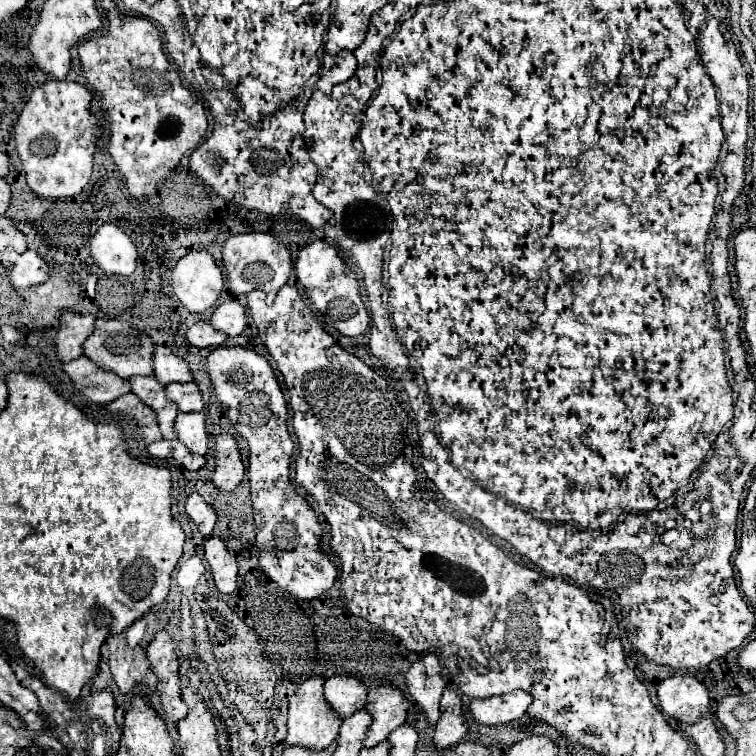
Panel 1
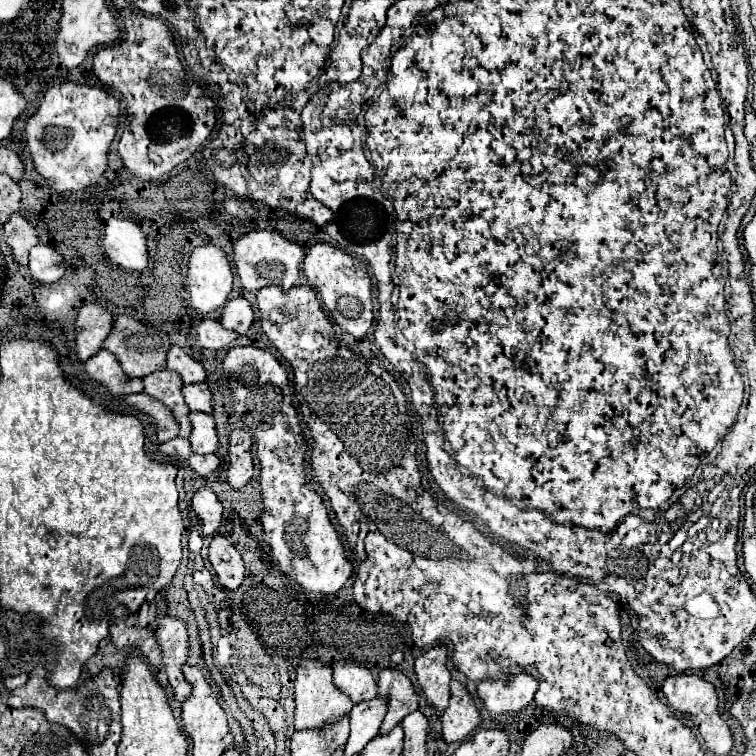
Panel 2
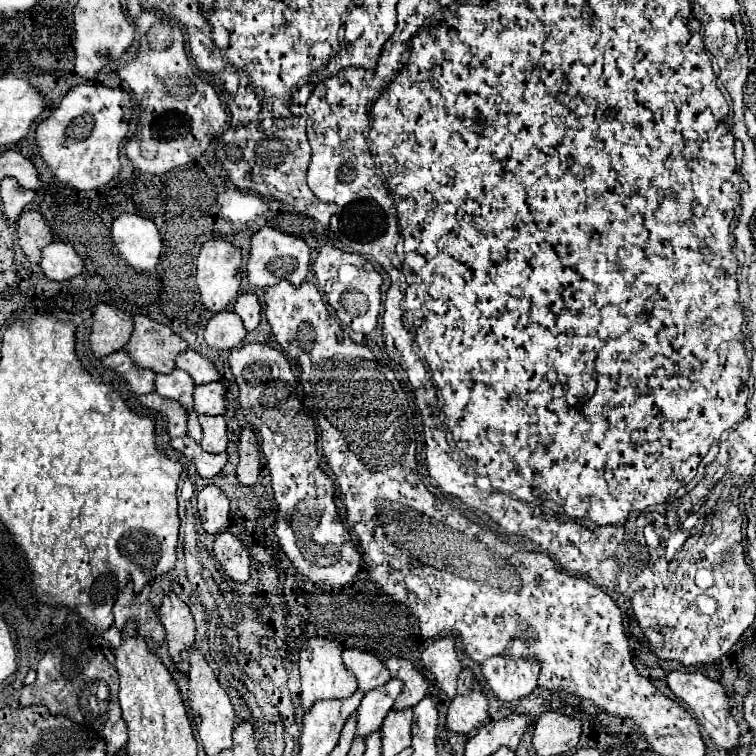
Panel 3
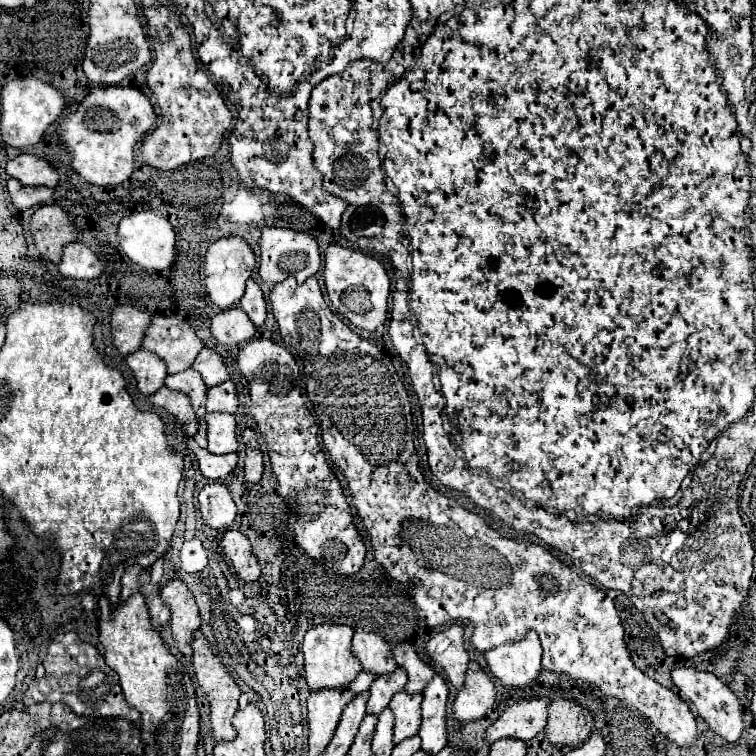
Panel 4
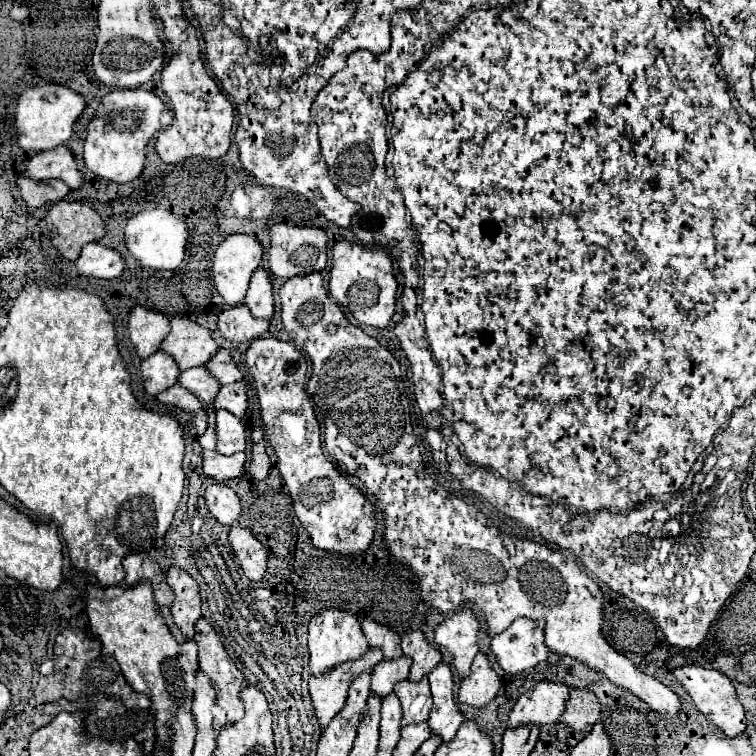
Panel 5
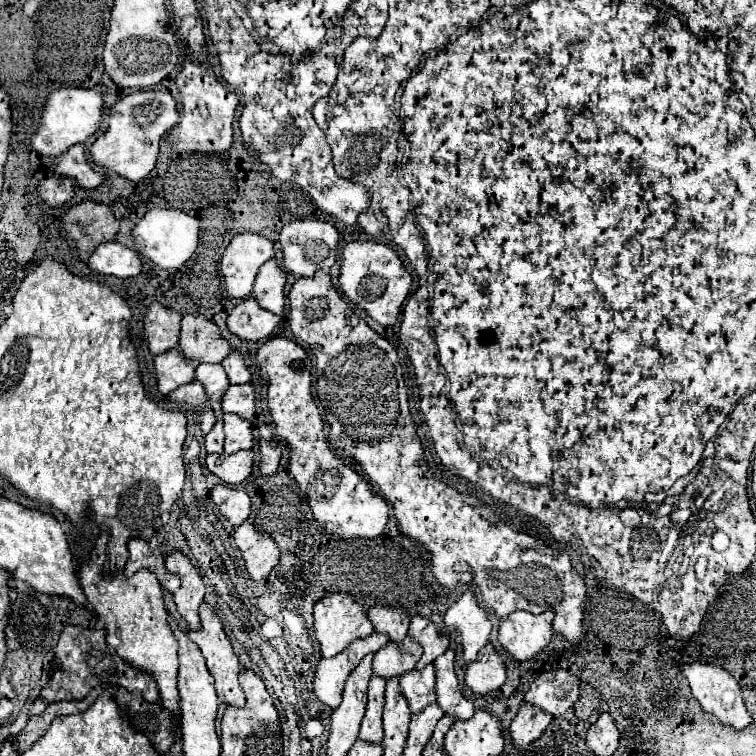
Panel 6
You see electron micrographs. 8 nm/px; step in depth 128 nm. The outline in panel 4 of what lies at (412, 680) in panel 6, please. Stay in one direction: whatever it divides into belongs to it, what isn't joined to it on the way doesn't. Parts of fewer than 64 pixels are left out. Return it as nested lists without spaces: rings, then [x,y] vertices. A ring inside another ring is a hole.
[[[400,690],[398,694],[394,694],[392,702],[390,702],[390,708],[396,716],[396,722],[394,722],[394,744],[418,734],[418,728],[420,728],[420,720],[422,720],[422,694],[420,696],[412,696],[404,690]]]

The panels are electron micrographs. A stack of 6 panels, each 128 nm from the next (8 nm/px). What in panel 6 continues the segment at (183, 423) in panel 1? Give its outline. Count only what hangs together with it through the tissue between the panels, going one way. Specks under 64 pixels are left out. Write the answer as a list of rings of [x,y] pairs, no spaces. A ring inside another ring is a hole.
[[[226,414],[224,416],[224,432],[226,432],[224,452],[234,454],[240,450],[252,450],[254,448],[252,430],[254,430],[254,426],[248,420],[244,420],[236,414]]]

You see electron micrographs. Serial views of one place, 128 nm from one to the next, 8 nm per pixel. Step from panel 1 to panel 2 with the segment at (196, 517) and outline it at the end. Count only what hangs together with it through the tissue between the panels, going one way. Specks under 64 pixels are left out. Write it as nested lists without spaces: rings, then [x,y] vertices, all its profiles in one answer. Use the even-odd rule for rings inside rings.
[[[210,488],[198,490],[192,498],[192,508],[194,508],[196,516],[200,518],[202,532],[206,536],[214,534],[216,528],[220,526],[220,520],[222,520],[222,504],[214,496],[214,492]]]

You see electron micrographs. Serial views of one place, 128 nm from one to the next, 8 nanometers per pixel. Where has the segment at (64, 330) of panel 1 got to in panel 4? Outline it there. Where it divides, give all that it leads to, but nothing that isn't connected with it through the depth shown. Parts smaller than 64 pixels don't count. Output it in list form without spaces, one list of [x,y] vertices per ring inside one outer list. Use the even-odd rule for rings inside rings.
[[[124,304],[114,308],[112,314],[112,334],[114,334],[114,346],[120,350],[120,354],[128,356],[142,346],[144,328],[152,322],[152,314],[138,310],[136,306]]]

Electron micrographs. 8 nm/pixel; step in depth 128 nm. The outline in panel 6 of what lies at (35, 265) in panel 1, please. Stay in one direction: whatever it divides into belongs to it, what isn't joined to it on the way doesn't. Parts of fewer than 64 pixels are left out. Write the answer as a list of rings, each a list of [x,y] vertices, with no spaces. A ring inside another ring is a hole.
[[[118,242],[100,244],[88,260],[88,266],[100,274],[116,278],[138,276],[138,254]]]

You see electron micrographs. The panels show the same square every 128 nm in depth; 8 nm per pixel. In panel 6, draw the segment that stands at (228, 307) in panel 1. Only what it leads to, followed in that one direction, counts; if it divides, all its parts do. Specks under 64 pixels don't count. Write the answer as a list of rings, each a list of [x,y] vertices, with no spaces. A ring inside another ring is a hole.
[[[274,258],[268,260],[256,276],[256,284],[252,292],[254,300],[258,300],[260,306],[266,310],[274,314],[282,314],[284,300],[286,300],[286,294],[284,294],[286,280],[288,280],[288,274],[278,266],[278,262]]]

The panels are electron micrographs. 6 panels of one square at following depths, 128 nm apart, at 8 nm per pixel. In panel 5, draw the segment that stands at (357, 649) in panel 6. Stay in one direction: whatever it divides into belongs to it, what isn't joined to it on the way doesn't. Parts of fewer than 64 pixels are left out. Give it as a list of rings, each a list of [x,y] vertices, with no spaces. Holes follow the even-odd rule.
[[[370,646],[360,660],[352,660],[352,664],[340,664],[340,668],[332,668],[332,672],[324,672],[324,676],[312,676],[308,680],[320,730],[324,730],[328,720],[332,720],[342,710],[352,678],[360,676],[362,672],[372,672],[382,658],[384,654],[380,648]]]

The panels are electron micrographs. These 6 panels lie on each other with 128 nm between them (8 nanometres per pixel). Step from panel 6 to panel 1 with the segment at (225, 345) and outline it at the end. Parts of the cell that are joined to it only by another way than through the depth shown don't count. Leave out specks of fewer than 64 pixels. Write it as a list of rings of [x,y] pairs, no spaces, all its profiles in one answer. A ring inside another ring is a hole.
[[[96,320],[96,330],[84,344],[84,356],[94,360],[98,366],[116,372],[120,378],[132,378],[132,376],[150,376],[152,374],[152,356],[154,356],[156,344],[154,340],[130,328],[128,324],[120,320]]]

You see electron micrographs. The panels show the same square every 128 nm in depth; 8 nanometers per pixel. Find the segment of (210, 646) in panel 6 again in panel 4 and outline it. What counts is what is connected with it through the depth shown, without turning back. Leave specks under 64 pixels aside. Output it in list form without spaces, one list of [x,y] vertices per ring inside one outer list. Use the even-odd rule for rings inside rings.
[[[198,634],[192,642],[192,664],[194,664],[194,674],[198,684],[202,686],[202,690],[206,692],[208,700],[210,700],[210,720],[212,720],[212,732],[216,736],[216,740],[232,740],[234,736],[234,728],[232,728],[232,716],[238,708],[238,696],[240,696],[240,688],[232,682],[232,674],[224,668],[224,664],[212,654],[212,648],[206,640],[206,636]]]

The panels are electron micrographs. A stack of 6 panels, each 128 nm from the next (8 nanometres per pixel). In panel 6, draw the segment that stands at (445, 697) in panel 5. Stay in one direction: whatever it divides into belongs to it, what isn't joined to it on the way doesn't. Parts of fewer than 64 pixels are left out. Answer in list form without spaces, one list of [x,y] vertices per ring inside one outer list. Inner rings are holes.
[[[448,648],[442,656],[434,660],[436,666],[436,694],[438,704],[442,710],[456,720],[468,720],[474,714],[472,700],[466,700],[466,696],[460,690],[458,676],[456,676],[456,650]]]

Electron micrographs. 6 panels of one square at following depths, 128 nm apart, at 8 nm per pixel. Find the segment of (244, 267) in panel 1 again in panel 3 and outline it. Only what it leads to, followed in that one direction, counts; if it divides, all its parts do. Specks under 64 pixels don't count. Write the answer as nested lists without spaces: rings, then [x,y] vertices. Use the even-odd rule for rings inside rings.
[[[264,226],[260,232],[254,234],[254,238],[250,242],[248,282],[250,282],[250,286],[256,286],[256,288],[274,286],[280,280],[290,280],[294,286],[300,286],[312,268],[310,258],[312,258],[312,250],[308,248],[308,244],[304,240]]]

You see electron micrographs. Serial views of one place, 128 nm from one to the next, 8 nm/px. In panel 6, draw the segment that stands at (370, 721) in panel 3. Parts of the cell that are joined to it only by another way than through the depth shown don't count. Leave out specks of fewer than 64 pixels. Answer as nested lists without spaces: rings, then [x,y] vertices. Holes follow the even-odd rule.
[[[406,636],[404,642],[400,642],[400,644],[388,642],[384,648],[380,648],[380,652],[374,654],[372,670],[374,670],[374,674],[378,674],[386,680],[392,676],[402,676],[404,672],[414,670],[420,656],[422,656],[420,644],[416,644],[416,640]]]

